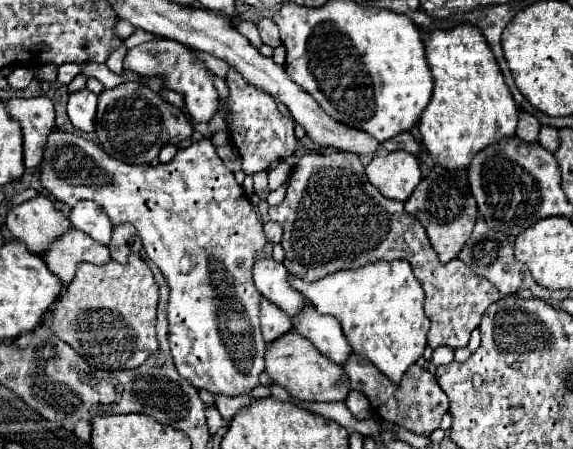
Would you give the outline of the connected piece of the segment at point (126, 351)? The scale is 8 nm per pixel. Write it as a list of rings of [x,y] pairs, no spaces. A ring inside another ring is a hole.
[[[131,254],[125,266],[115,260],[105,266],[81,264],[75,282],[67,286],[67,294],[53,304],[53,334],[65,340],[85,360],[91,360],[89,364],[97,370],[139,368],[159,348],[155,332],[157,304],[159,286],[139,254]],[[75,298],[87,302],[87,312],[95,312],[95,316],[91,318],[87,312],[81,312],[81,302],[75,302]]]

